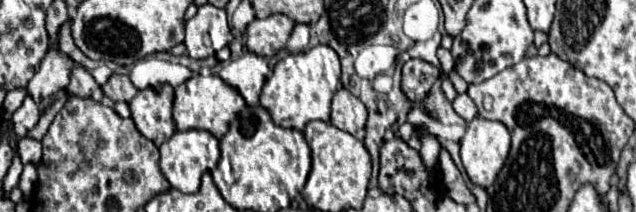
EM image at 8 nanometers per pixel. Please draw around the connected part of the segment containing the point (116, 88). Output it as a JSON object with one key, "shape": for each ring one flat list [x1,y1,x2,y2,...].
{"shape":[[113,74,101,88,103,94,109,96,113,102,129,102,137,94,137,88,133,86,127,74]]}

